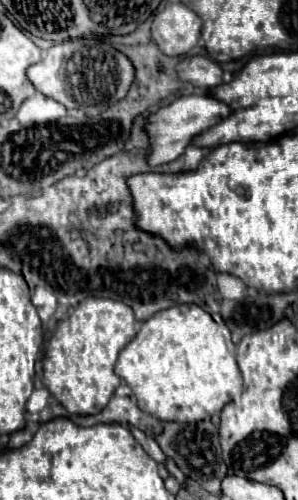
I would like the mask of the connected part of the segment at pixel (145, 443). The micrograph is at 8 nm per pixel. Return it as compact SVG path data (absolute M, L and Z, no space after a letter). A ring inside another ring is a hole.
M129 427L131 431L133 431L133 435L135 435L135 439L141 443L141 447L149 453L149 457L151 459L155 459L157 463L163 463L165 465L165 455L163 455L163 451L161 451L161 447L151 439L151 437L147 437L143 431L139 431L139 429L135 429L135 427Z

